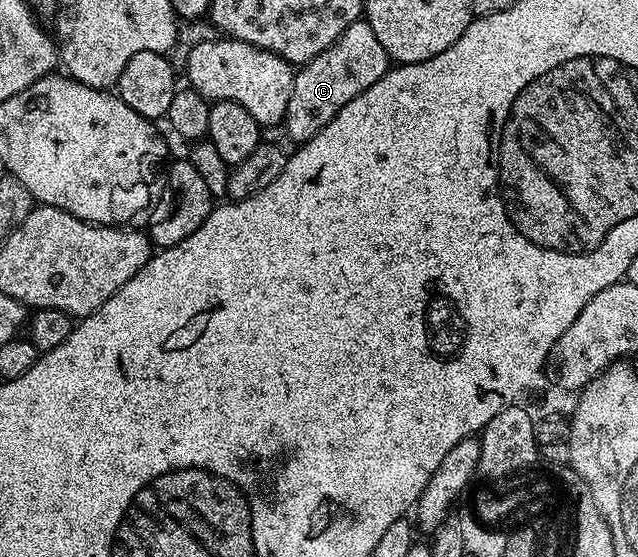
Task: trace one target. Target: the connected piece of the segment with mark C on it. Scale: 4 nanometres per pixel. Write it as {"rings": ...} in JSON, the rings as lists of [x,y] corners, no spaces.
{"rings":[[[362,18],[351,26],[347,26],[347,30],[343,30],[343,34],[339,34],[335,43],[327,46],[327,50],[323,50],[323,54],[311,58],[296,69],[291,86],[291,102],[287,102],[287,114],[283,121],[286,137],[290,141],[293,139],[294,145],[297,146],[315,138],[315,134],[319,134],[319,130],[323,130],[323,126],[327,126],[327,122],[334,120],[339,114],[339,110],[343,110],[343,106],[347,106],[347,102],[351,102],[351,98],[355,98],[359,94],[363,94],[363,90],[375,86],[375,82],[379,82],[379,78],[383,78],[383,74],[387,74],[390,67],[391,61],[387,50],[383,50],[379,38],[375,38],[375,30],[371,30],[368,20]]]}

